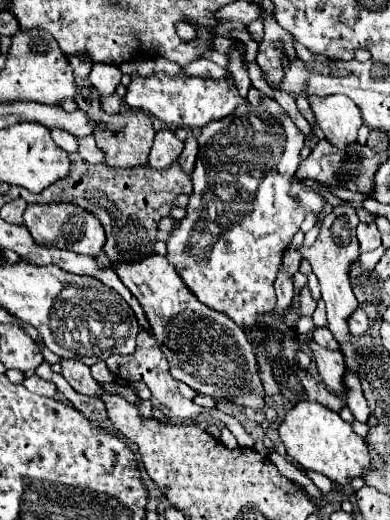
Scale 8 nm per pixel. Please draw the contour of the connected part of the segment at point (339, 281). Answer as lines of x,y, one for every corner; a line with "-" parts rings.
350,205
334,207
334,211
324,217
316,243
304,251
304,257
310,261
312,271
318,277
320,287
322,287
322,301
326,303
326,313
328,313
328,329
332,331
334,339
340,345
340,351
346,361
346,369
352,373
358,373
358,359
356,359
358,347
350,341
350,331
348,331
346,321
358,309
358,301
350,287
348,269
350,269
350,263
358,257
358,239
354,235
354,227
358,223
360,221
356,217
356,211

